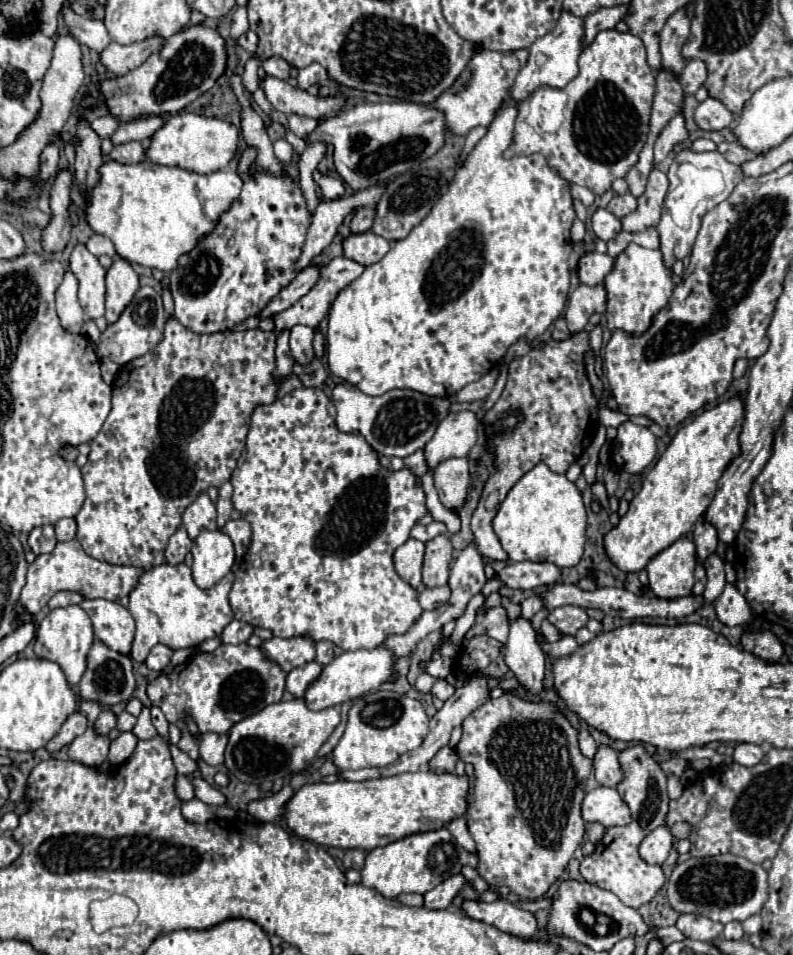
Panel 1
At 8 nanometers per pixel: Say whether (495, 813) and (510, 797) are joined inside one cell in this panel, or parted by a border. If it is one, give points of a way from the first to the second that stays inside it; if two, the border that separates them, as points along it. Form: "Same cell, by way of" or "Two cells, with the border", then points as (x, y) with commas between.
Same cell, by way of (505, 810)

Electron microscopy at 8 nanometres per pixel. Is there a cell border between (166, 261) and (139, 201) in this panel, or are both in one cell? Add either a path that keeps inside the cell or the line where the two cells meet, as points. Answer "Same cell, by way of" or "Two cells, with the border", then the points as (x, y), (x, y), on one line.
Same cell, by way of (156, 231)

